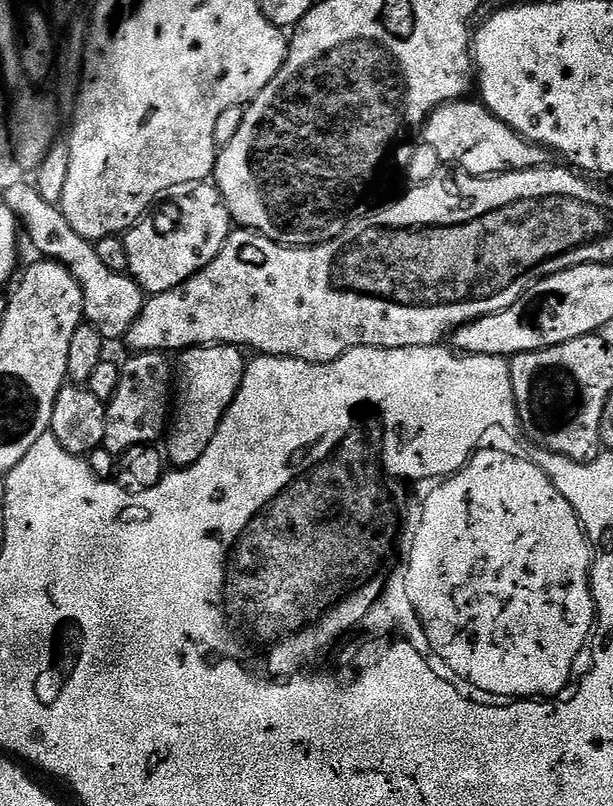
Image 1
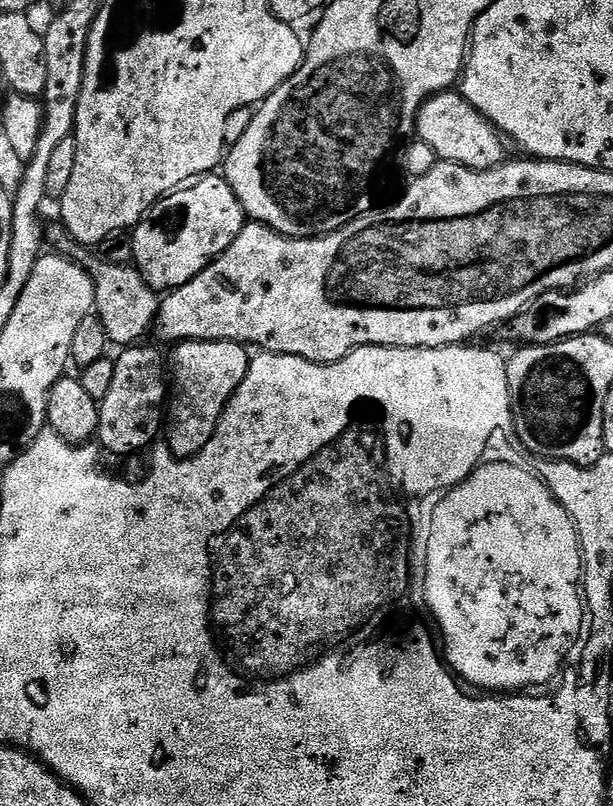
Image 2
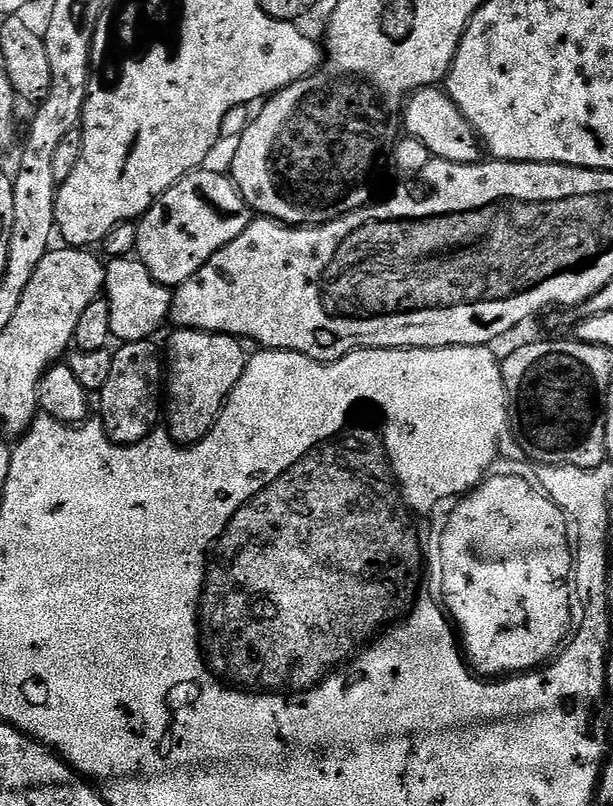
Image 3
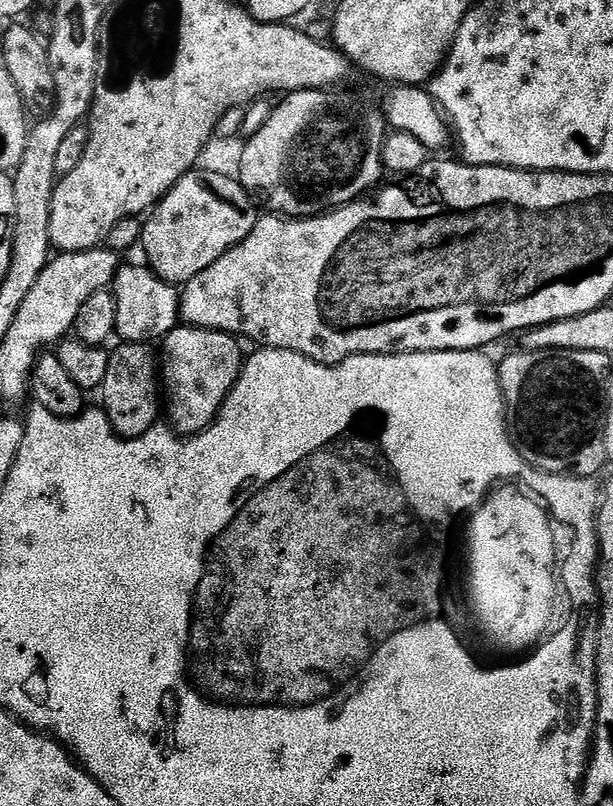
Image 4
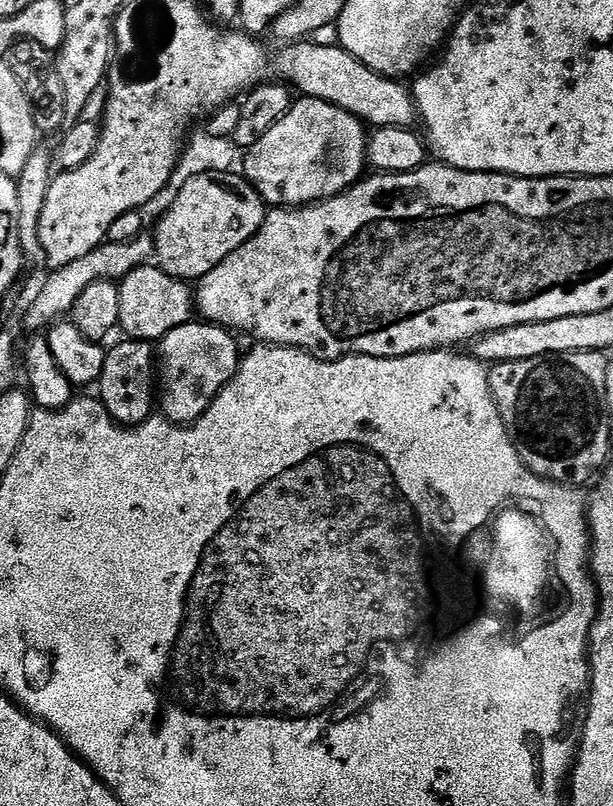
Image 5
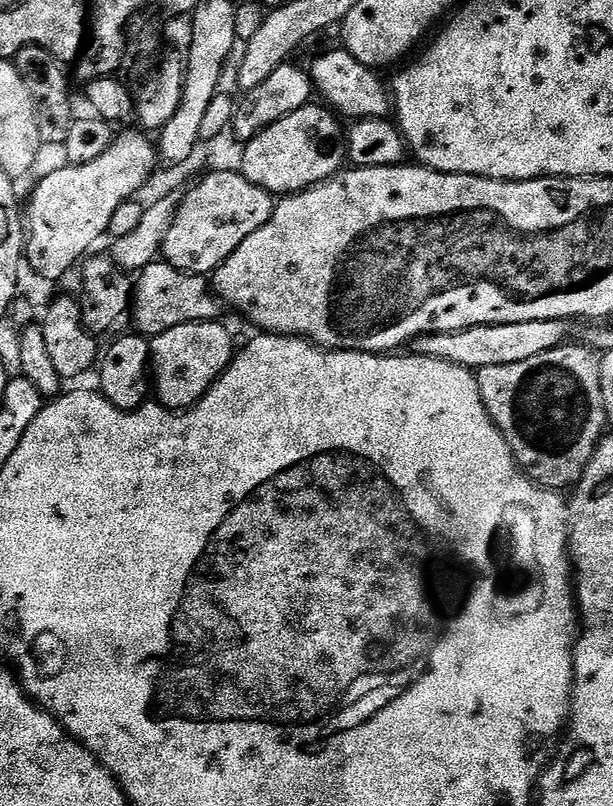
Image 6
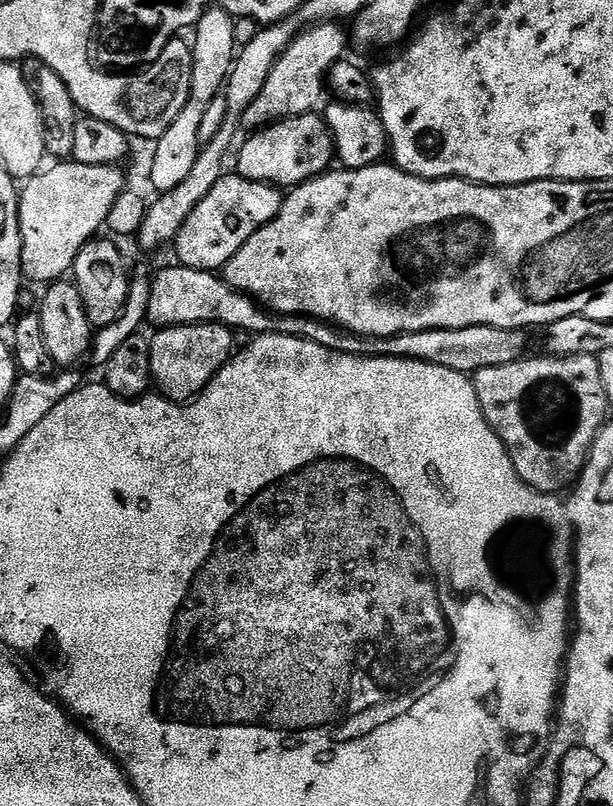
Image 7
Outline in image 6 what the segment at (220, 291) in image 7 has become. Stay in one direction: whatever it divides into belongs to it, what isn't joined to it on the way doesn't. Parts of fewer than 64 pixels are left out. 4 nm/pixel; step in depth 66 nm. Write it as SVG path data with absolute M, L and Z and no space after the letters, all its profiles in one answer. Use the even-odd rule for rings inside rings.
M157 262L141 268L134 280L131 293L130 317L136 323L135 331L145 338L162 334L168 328L193 324L199 320L219 321L221 301L212 290L208 276L183 272L167 262ZM566 320L483 324L464 328L461 332L436 332L432 336L419 336L411 341L410 348L418 356L438 358L442 362L479 370L486 366L510 366L510 362L526 362L526 358L546 354L546 350L558 348L569 339L568 328L570 324Z

